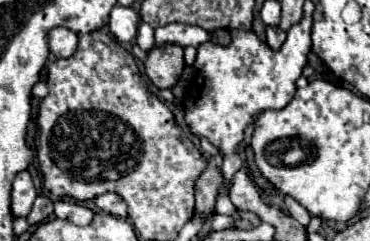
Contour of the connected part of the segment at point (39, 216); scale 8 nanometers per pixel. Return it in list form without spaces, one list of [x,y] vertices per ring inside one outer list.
[[[37,196],[33,208],[27,216],[27,222],[29,224],[39,224],[39,222],[47,220],[51,214],[53,214],[53,200],[47,198],[47,196]]]

